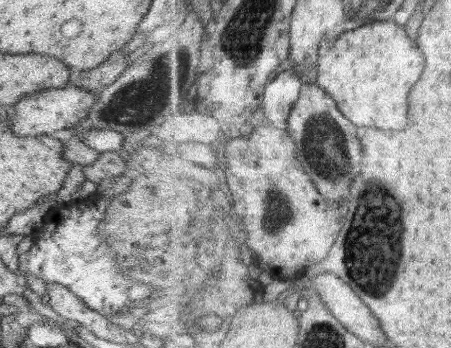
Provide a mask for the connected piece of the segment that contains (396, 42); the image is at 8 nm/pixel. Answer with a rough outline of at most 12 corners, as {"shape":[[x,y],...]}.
{"shape":[[381,21],[325,39],[317,83],[357,124],[411,125],[427,57]]}

